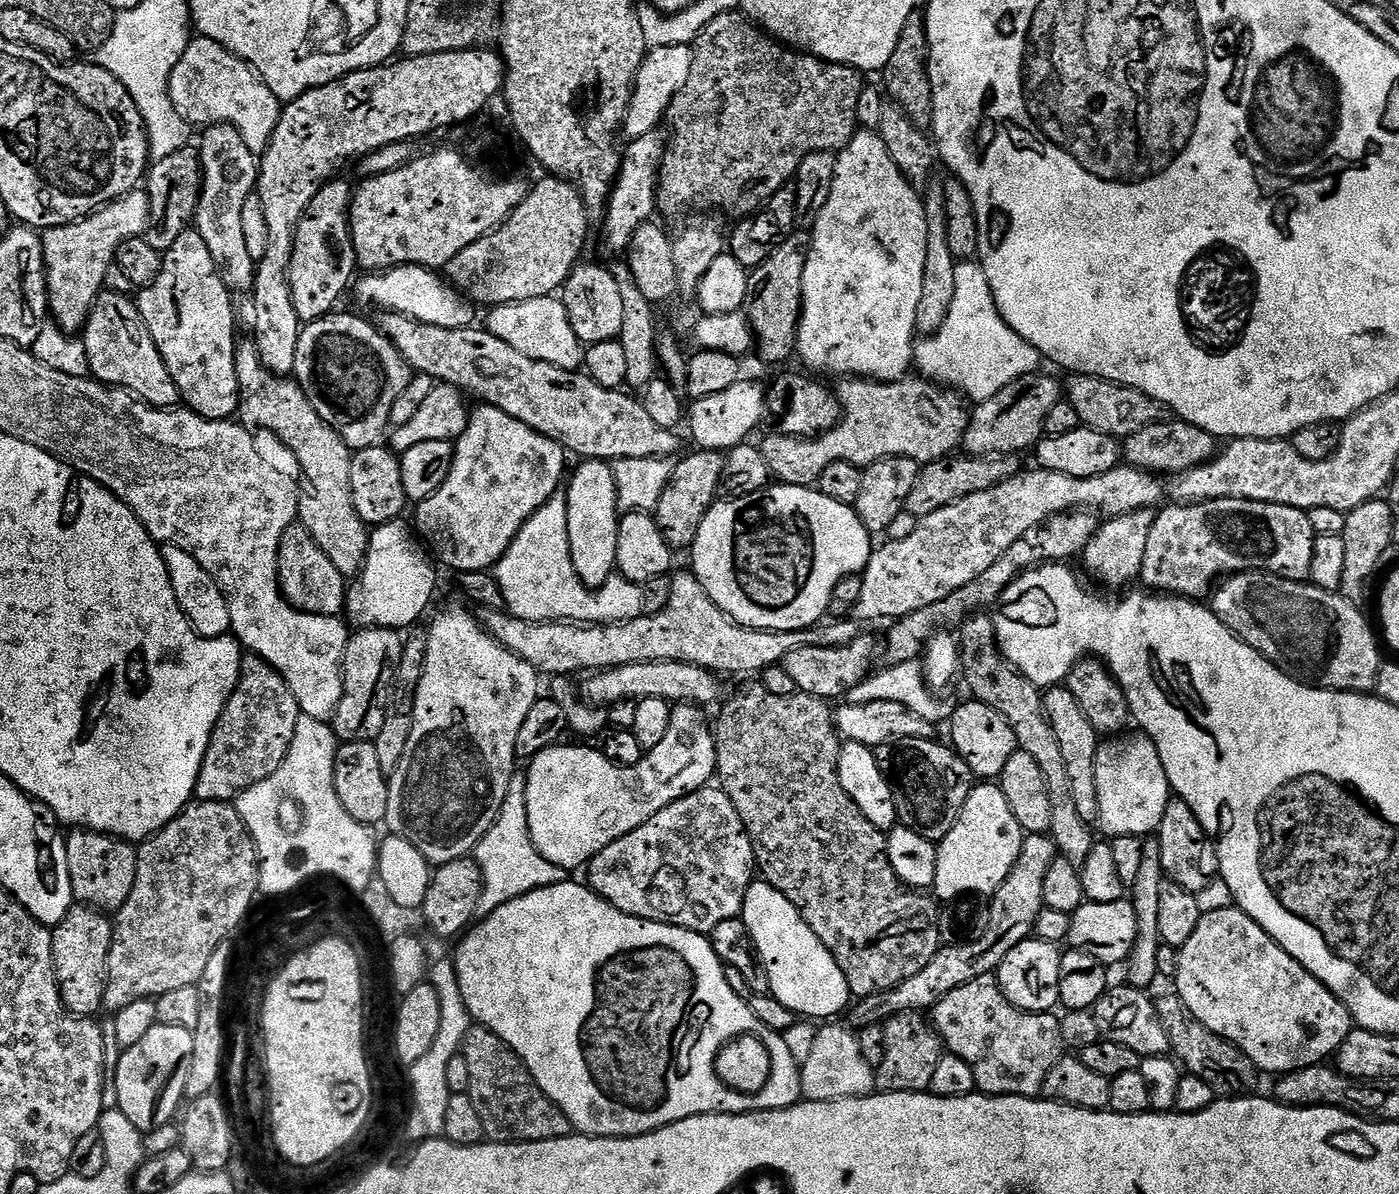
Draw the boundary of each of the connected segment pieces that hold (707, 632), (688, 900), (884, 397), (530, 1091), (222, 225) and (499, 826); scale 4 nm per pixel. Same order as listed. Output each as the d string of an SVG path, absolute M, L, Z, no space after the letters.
M678 572L672 576L670 602L666 602L666 610L653 616L640 615L623 622L587 625L563 620L530 622L507 610L486 608L479 613L478 619L485 632L489 632L503 648L518 654L518 658L530 662L530 666L548 678L572 678L575 672L600 674L605 668L629 668L631 664L667 660L694 668L706 668L712 674L759 674L768 668L783 665L790 650L798 650L802 646L837 648L854 642L854 638L862 634L861 625L852 618L836 618L828 622L832 624L805 628L803 632L747 628L737 620L731 620L712 601L710 594L706 594L706 586L698 582L695 572Z
M705 786L666 806L666 810L658 810L650 822L638 826L638 830L630 830L630 834L618 838L618 842L610 842L606 850L588 861L586 883L603 900L622 910L622 914L711 934L718 922L735 920L743 913L746 890L756 871L756 855L742 818L738 818L738 810L734 810L734 802L730 802L723 788Z
M916 374L887 382L844 378L839 384L843 426L815 436L813 440L768 434L764 441L759 441L760 453L762 458L766 458L773 481L811 488L818 478L822 478L822 470L833 462L867 466L891 456L910 458L923 466L953 455L964 443L970 408L965 397L955 390L934 384Z
M474 1026L466 1034L462 1054L470 1069L468 1096L478 1109L485 1137L494 1144L529 1144L573 1135L572 1123L528 1073L524 1061L488 1028Z
M217 122L207 125L203 132L204 137L198 143L202 179L194 231L202 234L206 247L210 249L210 258L214 258L216 273L220 275L228 291L233 294L248 294L252 291L252 283L256 277L256 261L250 258L246 247L242 210L246 207L246 198L255 193L260 165L233 124Z
M517 774L512 777L510 790L506 794L506 802L502 802L502 810L490 826L490 830L478 842L474 859L482 870L482 898L478 902L478 913L486 917L498 906L506 906L514 898L522 894L530 894L535 888L545 888L551 884L563 884L566 880L565 869L554 862L546 862L542 854L534 846L530 838L530 826L526 812L525 777Z

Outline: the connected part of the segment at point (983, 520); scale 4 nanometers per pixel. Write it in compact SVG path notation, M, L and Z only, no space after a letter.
M1127 462L1121 463L1120 467L1114 470L1106 470L1106 474L1094 474L1094 478L1070 478L1070 474L1054 474L1039 466L1033 469L1033 472L1021 470L998 486L990 486L988 490L970 494L950 506L942 506L942 510L934 510L934 514L923 517L917 523L910 538L888 540L881 548L879 545L862 573L864 581L854 613L855 619L860 622L895 622L900 617L914 614L934 602L942 602L942 598L954 594L954 590L962 590L966 582L974 582L978 574L986 574L986 569L997 558L1002 558L1002 554L1006 554L1006 550L1010 550L1010 546L1014 546L1014 542L1018 542L1018 538L1022 538L1026 530L1046 522L1059 512L1091 510L1101 517L1111 518L1143 508L1155 509L1164 496L1164 484L1160 481L1163 479L1157 478L1151 472L1145 472L1143 468L1134 468Z

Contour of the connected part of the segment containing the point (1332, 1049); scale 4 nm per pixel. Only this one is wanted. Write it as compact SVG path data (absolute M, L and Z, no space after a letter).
M1235 906L1226 910L1205 912L1200 917L1194 934L1178 949L1180 961L1174 977L1175 995L1180 1001L1214 1034L1223 1040L1229 1040L1238 1050L1242 1050L1254 1061L1261 1073L1297 1072L1315 1064L1324 1064L1328 1059L1335 1057L1337 1050L1346 1042L1352 1033L1354 1021L1346 1006L1332 993L1314 974L1307 972L1302 965L1258 922L1254 922L1240 908Z

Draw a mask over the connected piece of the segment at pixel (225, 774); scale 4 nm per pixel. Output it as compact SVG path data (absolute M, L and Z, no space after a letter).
M260 656L245 657L238 664L238 686L226 702L206 746L195 799L223 804L235 801L250 786L266 782L282 766L290 742L294 742L294 730L302 713L290 686Z

